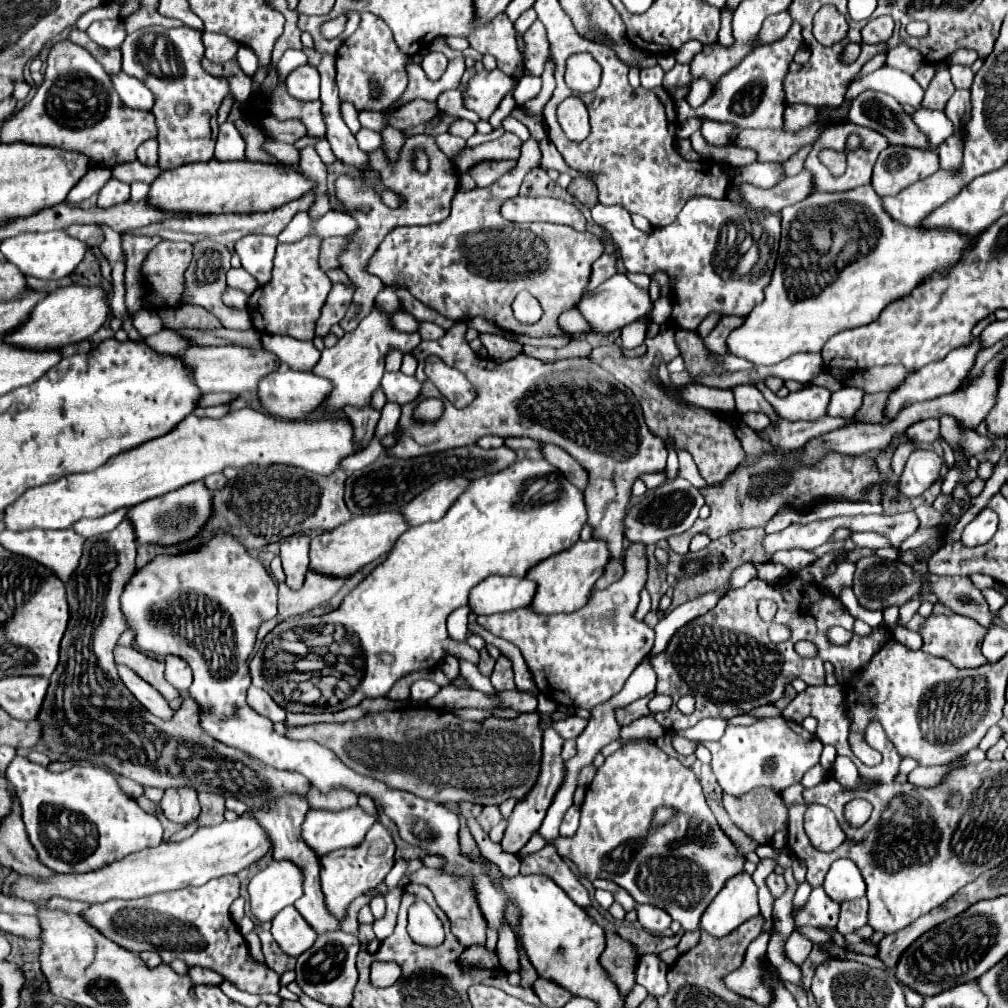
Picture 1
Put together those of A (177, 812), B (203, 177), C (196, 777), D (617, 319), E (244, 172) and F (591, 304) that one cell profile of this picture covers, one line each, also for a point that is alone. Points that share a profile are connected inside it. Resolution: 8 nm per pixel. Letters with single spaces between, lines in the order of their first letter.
A
B E
C
D F

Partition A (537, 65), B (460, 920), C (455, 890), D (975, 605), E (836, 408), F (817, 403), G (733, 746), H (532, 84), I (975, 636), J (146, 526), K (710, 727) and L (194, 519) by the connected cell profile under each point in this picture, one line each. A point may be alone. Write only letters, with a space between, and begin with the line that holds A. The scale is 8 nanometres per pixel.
A
B C
D
E
F
G
H
I
J L
K

